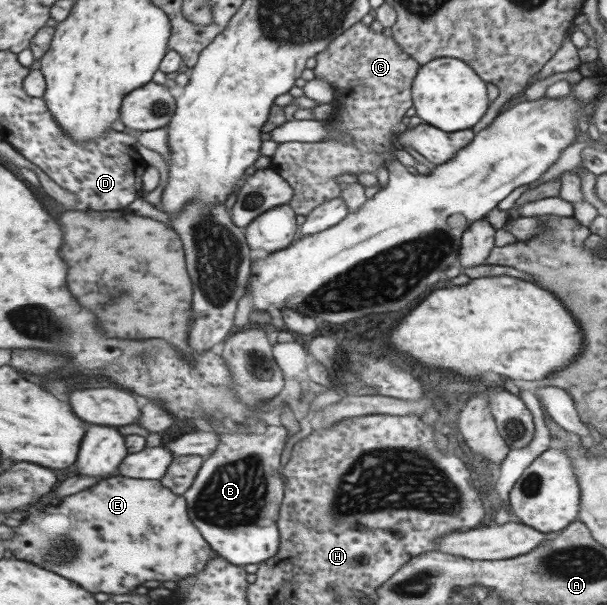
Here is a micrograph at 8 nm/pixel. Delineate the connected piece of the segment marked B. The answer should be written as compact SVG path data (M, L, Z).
M265 426L258 434L240 434L231 430L221 431L218 435L217 451L207 458L199 471L191 489L184 493L188 500L189 516L197 523L199 531L216 551L215 555L236 566L260 564L265 559L272 558L279 549L280 535L277 535L275 519L281 499L284 499L284 489L279 479L279 455L285 443L283 426Z

